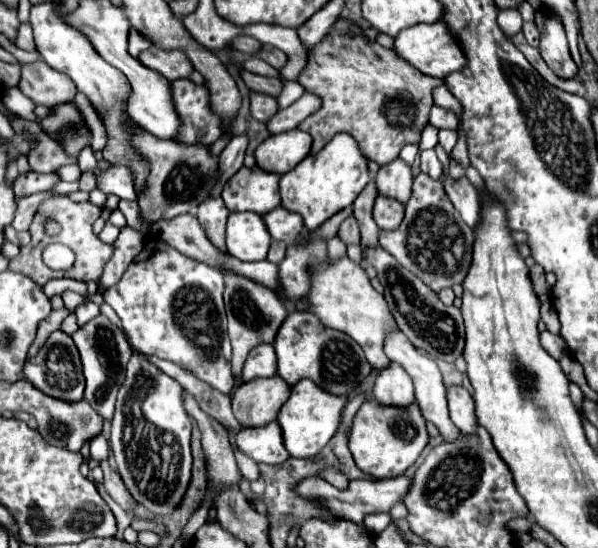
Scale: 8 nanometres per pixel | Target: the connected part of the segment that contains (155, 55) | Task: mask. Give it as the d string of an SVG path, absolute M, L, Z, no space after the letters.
M149 47L143 53L139 53L137 57L145 67L161 73L167 81L177 81L177 79L185 79L191 75L193 67L189 65L185 53L179 51L163 51L163 49L155 49Z

